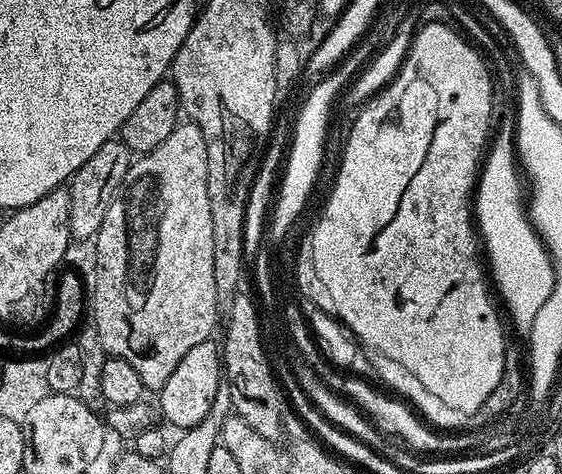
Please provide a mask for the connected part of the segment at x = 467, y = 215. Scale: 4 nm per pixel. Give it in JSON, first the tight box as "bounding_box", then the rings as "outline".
{"bounding_box":[309,24,507,416],"outline":[[[429,24],[416,30],[396,76],[385,85],[375,102],[367,106],[365,116],[360,116],[347,131],[345,143],[340,149],[341,165],[337,168],[337,177],[333,176],[331,180],[331,196],[324,201],[325,209],[322,210],[321,217],[313,228],[313,237],[309,240],[309,252],[313,255],[313,272],[317,275],[318,282],[325,287],[330,300],[328,303],[337,319],[366,349],[374,353],[377,351],[379,355],[386,356],[391,363],[406,368],[443,407],[450,408],[453,412],[462,412],[465,416],[471,415],[472,412],[480,413],[487,402],[487,394],[491,394],[499,378],[503,378],[507,343],[505,328],[497,317],[497,308],[493,305],[492,298],[489,297],[490,285],[487,283],[487,272],[483,267],[483,256],[479,251],[475,208],[471,203],[475,196],[479,165],[482,163],[487,141],[491,136],[491,125],[495,120],[493,80],[489,77],[489,68],[483,61],[485,60],[481,52],[456,27],[448,24]]]}

